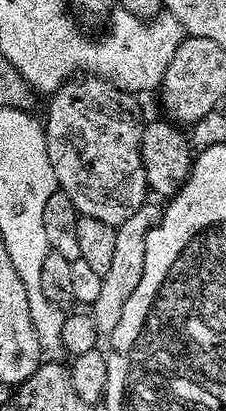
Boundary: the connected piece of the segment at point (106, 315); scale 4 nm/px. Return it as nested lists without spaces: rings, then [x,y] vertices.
[[[144,204],[141,208],[137,208],[137,212],[133,212],[133,216],[129,216],[129,220],[125,220],[125,224],[121,224],[115,231],[117,244],[113,251],[113,261],[109,264],[109,272],[103,274],[101,293],[89,306],[90,316],[100,335],[109,336],[113,328],[117,328],[121,320],[121,312],[125,308],[125,300],[133,296],[138,282],[141,281],[141,272],[145,268],[145,240],[161,217],[160,207],[151,205]]]

